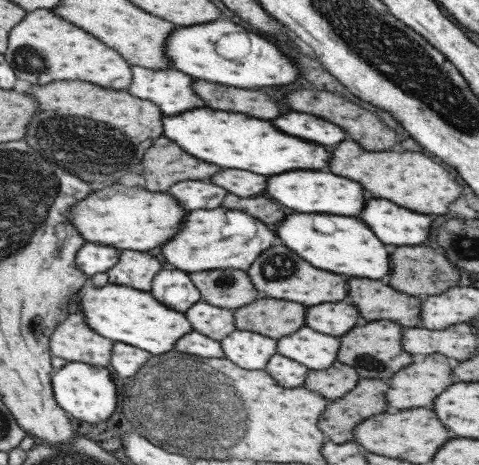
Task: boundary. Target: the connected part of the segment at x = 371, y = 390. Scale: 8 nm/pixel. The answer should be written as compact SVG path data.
M383 379L358 380L351 392L327 404L325 412L318 418L317 428L335 444L351 441L356 424L387 408L383 400L387 386L381 382Z

